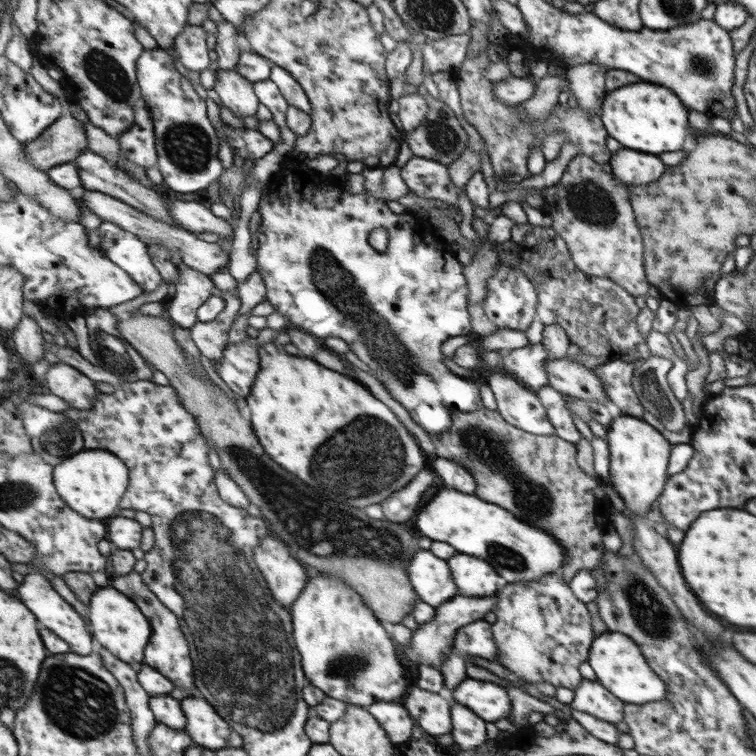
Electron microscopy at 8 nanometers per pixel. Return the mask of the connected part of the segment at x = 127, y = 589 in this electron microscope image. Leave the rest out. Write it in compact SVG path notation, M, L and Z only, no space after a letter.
M134 571L126 575L115 575L113 586L118 590L124 591L130 598L139 603L140 609L152 621L152 628L155 630L155 636L152 642L147 646L146 663L157 670L160 670L164 676L171 678L177 686L182 688L197 688L198 678L196 676L195 659L192 656L191 642L186 638L183 624L179 616L164 603L162 599L148 586L143 579L143 573Z

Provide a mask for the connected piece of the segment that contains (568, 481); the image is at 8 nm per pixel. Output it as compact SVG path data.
M482 407L474 412L455 413L452 426L446 432L430 435L436 446L436 458L446 457L463 464L475 477L477 487L475 495L498 506L508 506L512 514L520 514L524 522L532 522L554 535L565 548L567 560L562 568L563 580L569 584L575 574L582 569L594 569L598 566L605 551L602 543L604 532L600 532L596 522L596 506L588 502L590 492L596 488L596 480L584 474L576 464L576 445L554 435L535 435L512 426L497 410Z

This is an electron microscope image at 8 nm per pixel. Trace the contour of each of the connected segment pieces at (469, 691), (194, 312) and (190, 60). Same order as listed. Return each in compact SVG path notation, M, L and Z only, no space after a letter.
M468 676L454 689L453 697L488 722L508 719L512 710L509 692L502 685Z
M184 265L177 282L177 293L168 301L168 315L184 328L193 329L199 322L199 308L218 292L213 275Z
M188 25L187 29L177 38L174 46L179 60L188 69L196 70L208 77L215 67L210 56L208 31L200 25Z

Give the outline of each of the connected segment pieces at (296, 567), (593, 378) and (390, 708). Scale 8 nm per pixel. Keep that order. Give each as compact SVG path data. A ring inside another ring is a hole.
M278 536L266 537L255 548L257 564L271 582L276 598L284 606L294 606L311 579L301 560L292 556L291 546L286 546Z
M570 358L552 359L543 364L543 369L547 371L549 384L562 395L566 394L587 402L598 399L608 408L612 408L610 414L613 418L624 415L615 404L608 400L603 383L599 375L595 374L595 370Z
M377 702L374 705L368 705L366 710L370 710L379 720L392 742L402 744L412 738L412 728L414 728L416 722L403 704Z

